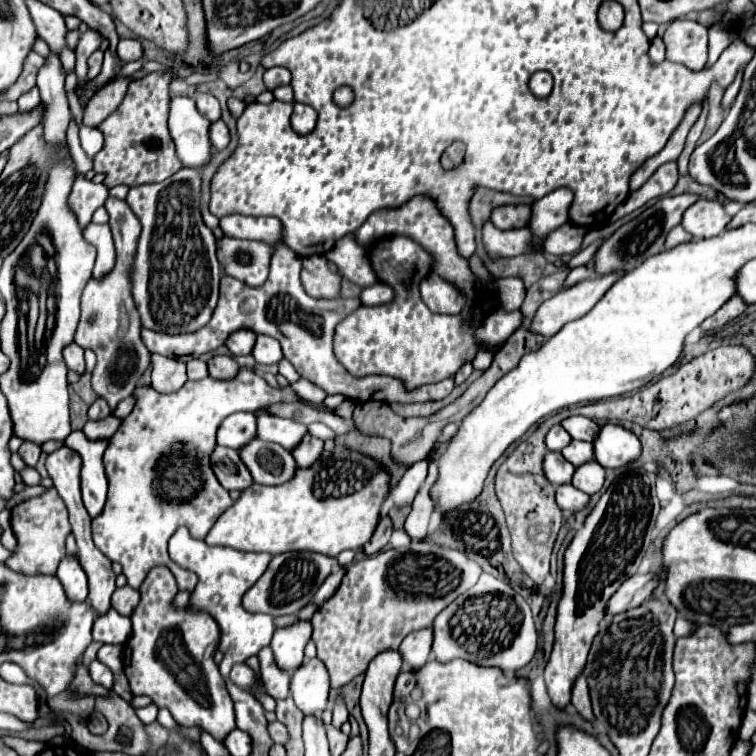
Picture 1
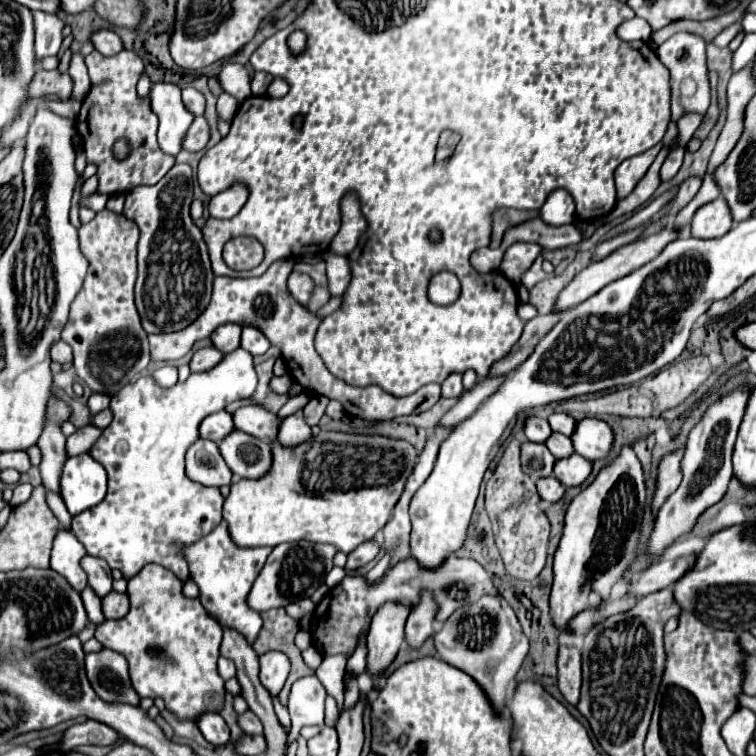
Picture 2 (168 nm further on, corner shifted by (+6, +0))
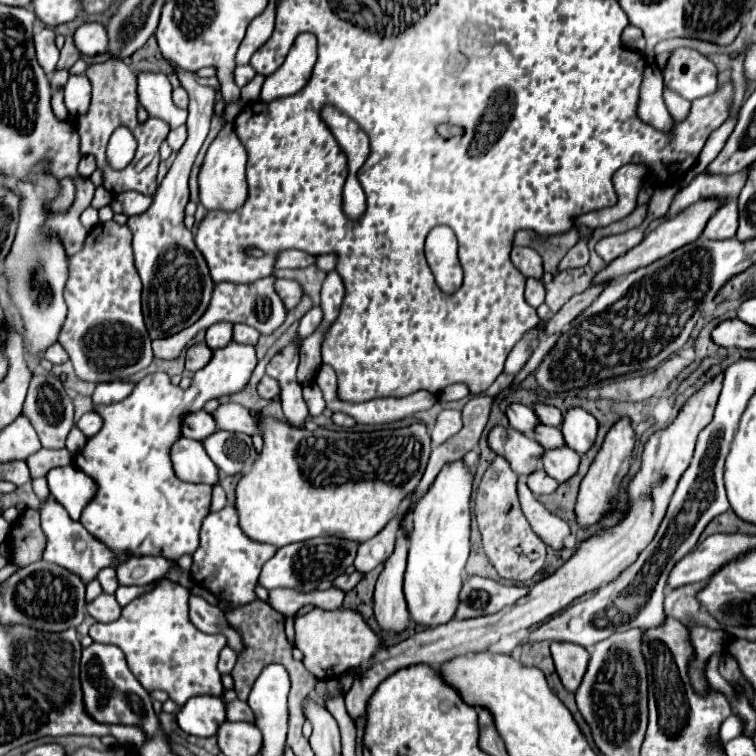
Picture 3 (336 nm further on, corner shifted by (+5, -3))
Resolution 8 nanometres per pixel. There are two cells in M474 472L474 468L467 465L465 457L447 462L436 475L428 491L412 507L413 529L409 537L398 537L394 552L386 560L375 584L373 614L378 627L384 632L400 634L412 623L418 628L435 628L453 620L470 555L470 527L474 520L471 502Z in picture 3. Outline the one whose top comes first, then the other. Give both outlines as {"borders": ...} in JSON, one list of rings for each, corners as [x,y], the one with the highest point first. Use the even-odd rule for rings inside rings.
{"borders":[[[[465,457],[447,462],[428,491],[412,507],[413,529],[408,537],[403,591],[411,621],[418,628],[435,628],[446,624],[453,620],[456,613],[470,555],[474,472]]],[[[400,535],[395,544],[394,552],[386,560],[375,584],[373,614],[384,632],[400,634],[412,624],[403,591],[408,537]]]]}

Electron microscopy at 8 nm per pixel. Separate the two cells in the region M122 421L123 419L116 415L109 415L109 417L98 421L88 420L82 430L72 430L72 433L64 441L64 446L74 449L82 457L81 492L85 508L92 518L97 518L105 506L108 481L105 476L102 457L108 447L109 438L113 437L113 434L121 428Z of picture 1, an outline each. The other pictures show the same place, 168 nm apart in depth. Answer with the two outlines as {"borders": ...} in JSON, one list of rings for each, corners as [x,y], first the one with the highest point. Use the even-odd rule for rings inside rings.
{"borders":[[[[109,415],[105,419],[98,421],[88,420],[83,426],[83,433],[86,439],[108,439],[113,437],[113,434],[121,428],[123,419],[116,415]]],[[[72,430],[64,441],[64,446],[74,449],[82,457],[81,492],[85,508],[92,518],[101,514],[107,498],[108,481],[102,457],[108,444],[108,439],[86,439],[82,430]]]]}

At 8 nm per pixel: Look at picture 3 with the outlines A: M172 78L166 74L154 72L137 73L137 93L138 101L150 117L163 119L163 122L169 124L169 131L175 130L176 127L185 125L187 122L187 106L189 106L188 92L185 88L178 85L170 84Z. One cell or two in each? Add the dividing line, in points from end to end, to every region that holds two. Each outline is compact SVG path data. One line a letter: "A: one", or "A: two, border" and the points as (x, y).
A: two, border (174, 85), (171, 91), (171, 98), (179, 107), (186, 109)

